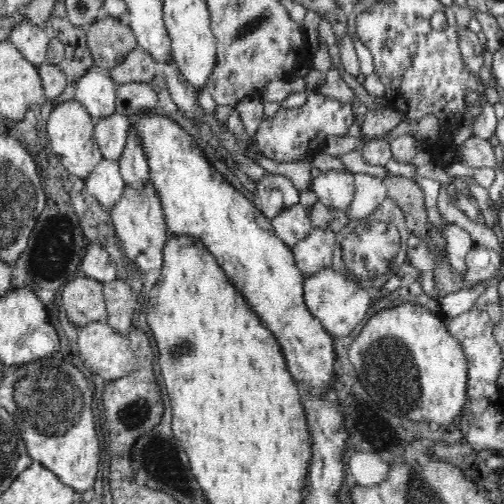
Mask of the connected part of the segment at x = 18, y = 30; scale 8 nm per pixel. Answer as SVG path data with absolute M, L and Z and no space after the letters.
M20 22L20 25L11 31L8 41L28 61L34 62L34 64L46 62L50 40L48 39L48 34L43 30L43 26L35 26L30 22Z

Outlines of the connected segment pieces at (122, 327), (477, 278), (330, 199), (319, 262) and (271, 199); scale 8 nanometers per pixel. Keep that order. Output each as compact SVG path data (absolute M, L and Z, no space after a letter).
M122 279L103 283L104 300L107 309L107 322L116 332L127 335L132 329L132 319L136 310L135 293Z
M474 245L465 256L466 271L463 273L464 284L478 285L489 280L502 265L500 254L493 249Z
M347 169L328 170L313 179L312 190L324 206L346 210L354 198L355 180Z
M312 228L311 233L291 248L296 265L305 276L320 272L332 264L332 250L336 242L336 232L328 229Z
M264 174L255 183L258 196L262 198L262 211L267 204L274 204L280 200L280 210L286 209L300 202L300 193L292 180L282 174Z

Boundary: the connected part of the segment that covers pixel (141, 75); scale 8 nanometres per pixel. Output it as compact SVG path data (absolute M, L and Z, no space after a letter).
M142 47L133 48L124 60L110 72L116 86L128 83L148 83L156 77L158 64Z

